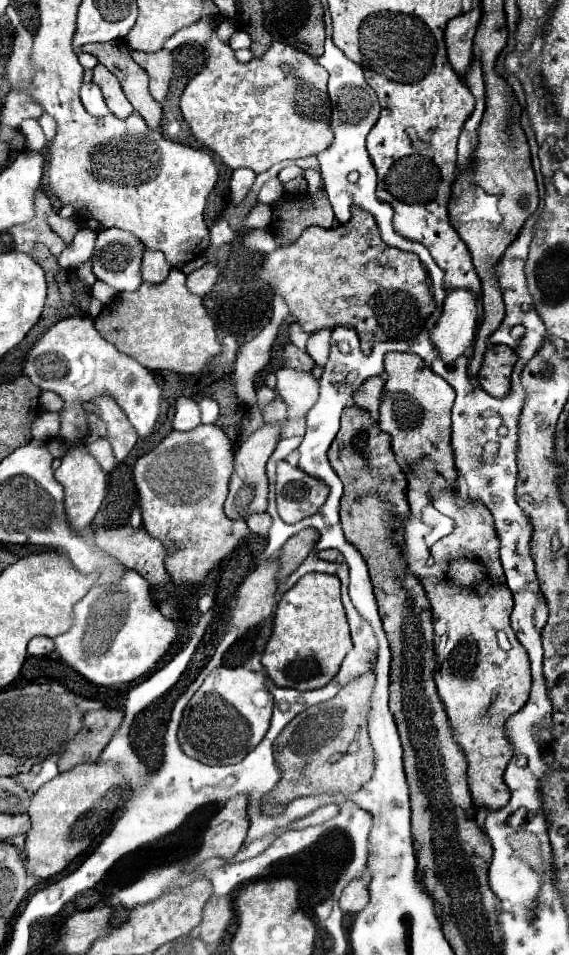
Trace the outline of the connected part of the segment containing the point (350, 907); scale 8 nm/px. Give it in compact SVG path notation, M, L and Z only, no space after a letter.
M364 873L346 885L346 889L342 891L342 897L340 897L340 907L344 913L358 913L366 907L368 899L370 899L368 883L370 883L370 875Z

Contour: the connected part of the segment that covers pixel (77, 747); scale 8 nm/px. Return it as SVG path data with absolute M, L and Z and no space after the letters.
M104 707L100 711L88 711L84 715L84 725L80 735L76 735L66 751L58 759L58 769L68 771L80 763L94 763L98 761L100 753L112 739L114 731L120 727L124 719L124 709Z

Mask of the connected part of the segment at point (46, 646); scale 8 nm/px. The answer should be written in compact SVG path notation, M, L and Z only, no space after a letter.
M34 637L28 643L28 655L40 657L40 655L48 655L54 649L54 641L50 637Z

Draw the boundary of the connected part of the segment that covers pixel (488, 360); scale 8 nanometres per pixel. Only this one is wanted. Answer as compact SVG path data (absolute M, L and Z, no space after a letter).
M494 345L486 351L484 363L478 375L480 387L492 397L506 397L510 393L510 375L518 361L514 349L506 345Z

